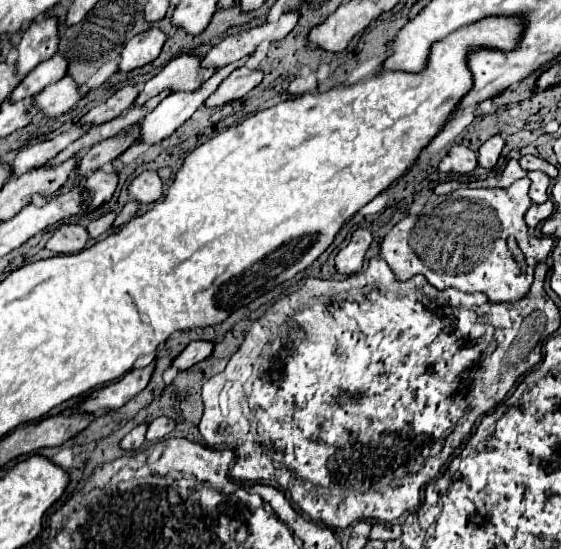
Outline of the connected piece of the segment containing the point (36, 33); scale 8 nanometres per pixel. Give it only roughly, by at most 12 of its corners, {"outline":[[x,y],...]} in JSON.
{"outline":[[58,21],[32,23],[18,49],[26,77],[58,49]]}

